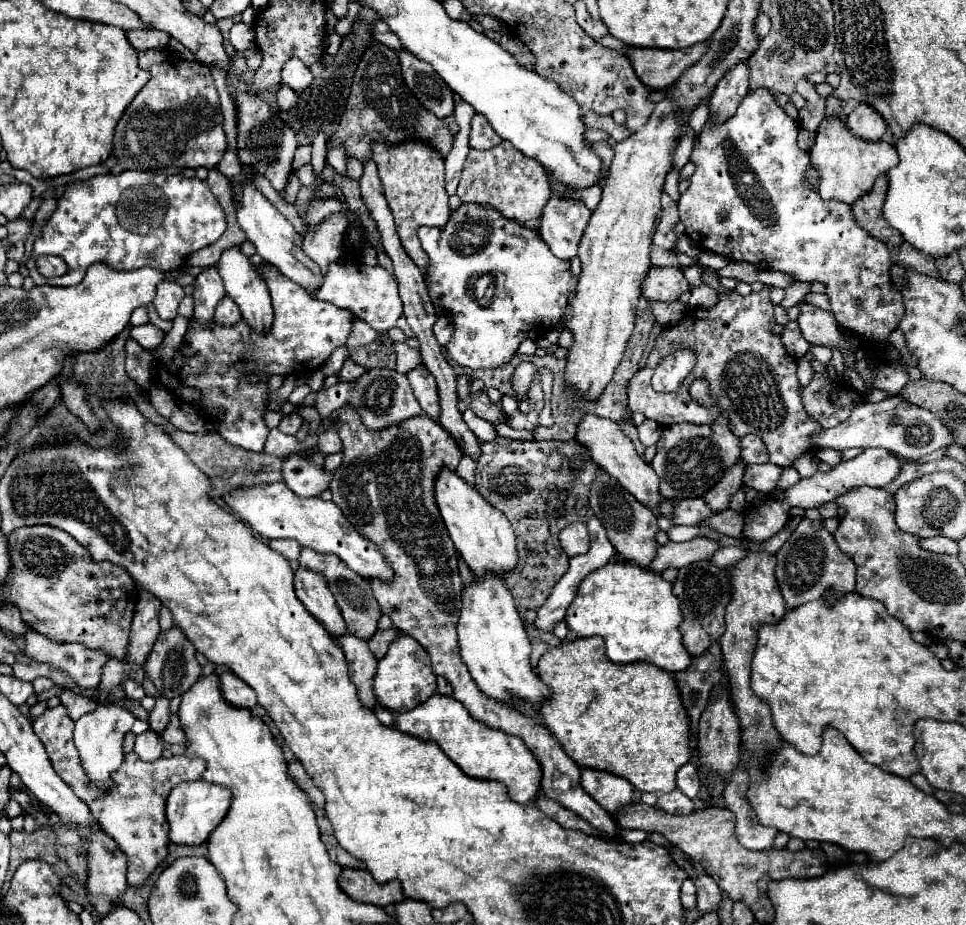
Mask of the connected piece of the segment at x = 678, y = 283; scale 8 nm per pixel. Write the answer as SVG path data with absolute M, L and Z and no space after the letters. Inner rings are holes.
M651 267L643 281L643 295L651 301L677 301L685 291L689 291L689 283L677 267Z

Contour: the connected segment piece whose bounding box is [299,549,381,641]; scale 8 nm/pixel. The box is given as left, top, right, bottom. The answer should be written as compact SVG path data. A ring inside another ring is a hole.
M303 549L301 557L299 557L299 563L313 569L313 571L319 571L319 573L323 573L327 577L329 589L335 595L335 601L337 601L337 607L339 607L339 611L343 615L347 631L361 637L361 639L365 639L365 641L369 641L375 635L377 621L381 617L381 609L379 609L379 603L375 601L375 597L371 593L369 581L359 577L347 565L343 565L343 561L339 561L339 557L335 557L333 553L315 553L313 549Z

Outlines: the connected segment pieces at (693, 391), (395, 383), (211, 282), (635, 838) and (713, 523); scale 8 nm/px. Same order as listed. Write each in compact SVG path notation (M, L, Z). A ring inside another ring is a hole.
M703 377L701 379L695 379L691 383L689 392L693 400L703 406L711 407L714 404L714 399L709 394L709 385L707 385L707 381Z
M371 369L369 373L361 375L359 379L351 381L351 383L337 383L333 387L323 387L315 395L315 407L321 415L321 419L329 417L329 413L333 413L335 409L339 409L347 403L359 411L363 423L371 431L377 431L377 429L383 429L387 425L421 415L419 401L415 399L415 395L411 391L407 375L401 375L395 369Z
M207 267L197 277L193 297L195 297L195 317L197 321L203 321L201 325L207 325L213 317L215 305L225 297L225 287L215 267Z
M617 825L617 832L625 842L640 843L647 839L648 833L641 830L626 830Z
M725 509L723 513L717 513L715 517L701 521L701 525L709 525L713 529L717 529L723 535L729 535L733 539L743 541L743 515L733 511L733 509Z

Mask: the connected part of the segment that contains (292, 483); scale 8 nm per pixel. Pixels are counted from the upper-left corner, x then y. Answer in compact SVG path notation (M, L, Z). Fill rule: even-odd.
M289 455L283 459L283 481L299 497L315 497L329 489L333 473L321 469L323 455L313 455L311 461L299 455Z

